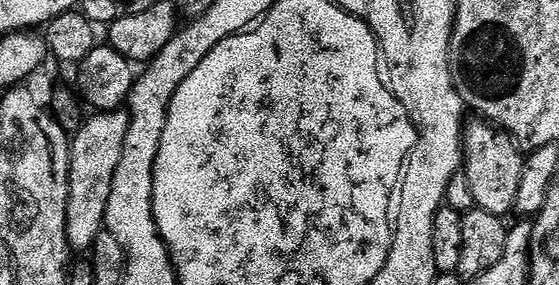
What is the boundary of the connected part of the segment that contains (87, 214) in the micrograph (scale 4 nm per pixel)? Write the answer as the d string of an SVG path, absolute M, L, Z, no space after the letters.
M117 110L112 112L99 112L90 115L88 121L86 119L76 128L74 135L70 140L70 147L72 153L70 154L70 174L68 175L68 201L66 202L66 238L68 239L69 249L76 254L84 254L92 248L95 239L98 238L100 232L105 231L104 219L106 218L106 206L110 202L110 190L114 186L114 174L118 170L118 162L122 162L122 150L124 149L124 143L126 142L126 134L128 133L128 114L127 111Z

